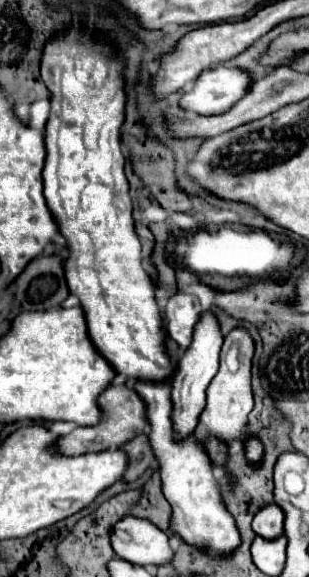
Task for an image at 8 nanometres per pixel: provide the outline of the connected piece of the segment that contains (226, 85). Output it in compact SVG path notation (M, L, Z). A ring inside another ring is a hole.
M220 65L218 69L204 71L204 75L194 81L194 87L182 93L178 105L198 115L218 115L242 99L248 87L250 75L246 71Z

